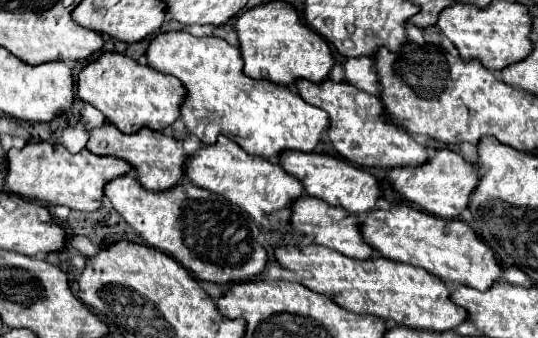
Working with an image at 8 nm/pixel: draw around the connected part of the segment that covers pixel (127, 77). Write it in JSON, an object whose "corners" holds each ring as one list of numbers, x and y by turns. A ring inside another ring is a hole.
{"corners":[[105,51,79,71,77,93,81,101,99,109,109,123,119,127,123,133,133,133,143,127,161,131,171,125,179,117,179,105,185,89,171,75,141,65,123,53]]}

